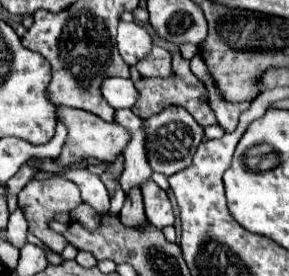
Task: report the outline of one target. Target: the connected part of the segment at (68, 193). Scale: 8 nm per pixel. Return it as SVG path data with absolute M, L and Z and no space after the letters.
M51 177L51 179L45 179L45 181L29 181L25 187L20 191L19 207L23 209L25 213L25 219L29 223L29 233L33 233L37 239L41 239L49 249L53 249L55 253L61 253L67 245L67 239L55 231L51 231L49 223L55 219L56 215L61 212L70 212L71 209L75 209L77 205L81 205L81 195L79 195L79 187L63 177Z

